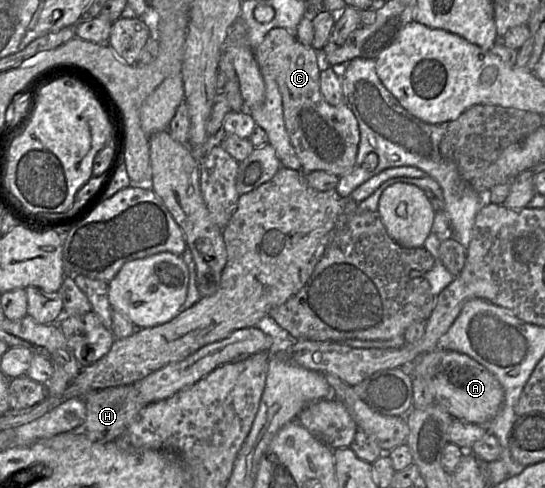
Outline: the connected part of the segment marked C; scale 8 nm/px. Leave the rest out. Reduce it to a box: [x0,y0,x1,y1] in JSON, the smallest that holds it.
[254,28,360,178]

